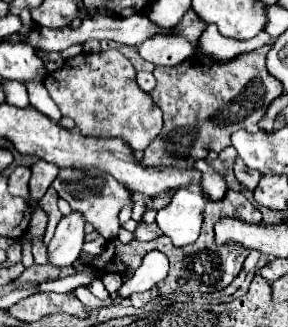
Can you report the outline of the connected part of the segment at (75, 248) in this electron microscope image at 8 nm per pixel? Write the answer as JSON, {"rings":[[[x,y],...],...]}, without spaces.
{"rings":[[[70,211],[70,215],[62,217],[56,227],[56,233],[48,245],[50,263],[56,267],[66,267],[78,259],[84,245],[84,215],[82,211]]]}

